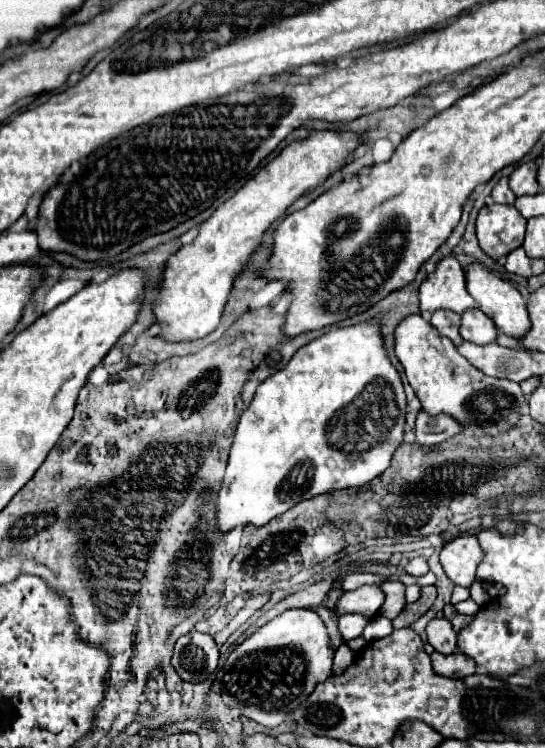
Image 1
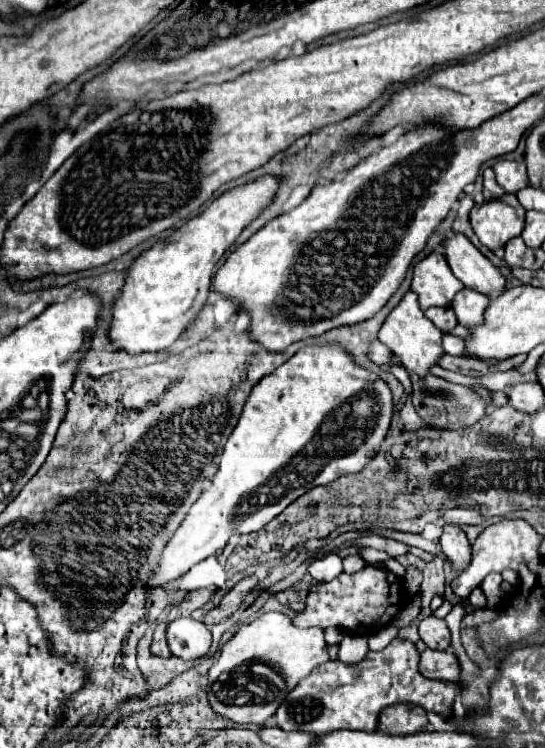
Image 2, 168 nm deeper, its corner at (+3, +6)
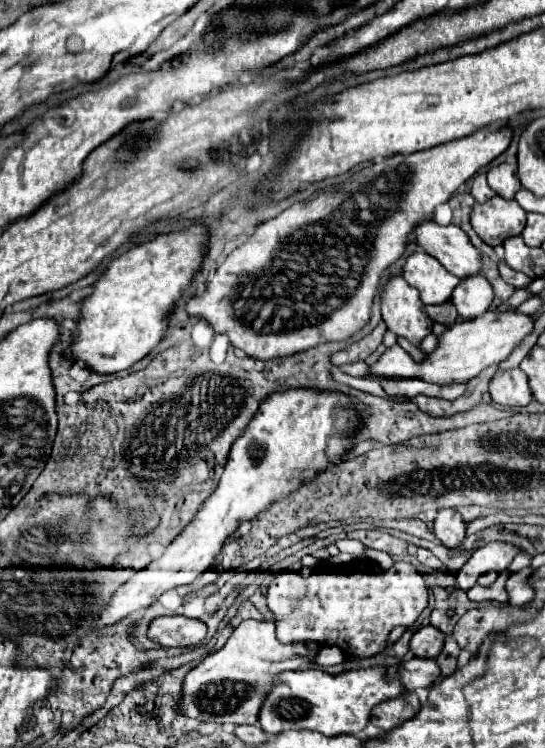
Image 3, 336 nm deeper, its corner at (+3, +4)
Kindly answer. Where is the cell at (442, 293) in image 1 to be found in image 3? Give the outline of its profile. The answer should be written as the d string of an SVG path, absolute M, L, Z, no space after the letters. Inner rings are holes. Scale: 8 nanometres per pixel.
M417 251L407 257L403 267L405 281L421 293L425 305L437 305L451 299L459 279L451 275L435 257L425 251Z

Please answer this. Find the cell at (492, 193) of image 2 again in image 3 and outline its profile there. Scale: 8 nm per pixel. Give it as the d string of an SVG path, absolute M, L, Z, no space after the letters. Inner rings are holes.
M481 173L481 175L477 175L477 177L473 179L471 195L477 199L477 203L485 203L485 201L489 201L491 197L495 197L495 191L487 185L487 179L485 179L485 175L483 175L483 173Z

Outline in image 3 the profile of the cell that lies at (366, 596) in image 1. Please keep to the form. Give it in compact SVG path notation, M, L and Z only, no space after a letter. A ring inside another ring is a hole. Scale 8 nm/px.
M395 563L389 571L373 567L369 571L313 571L309 577L297 575L273 579L267 593L269 609L275 613L277 639L281 643L317 641L319 645L337 645L347 657L369 657L385 649L387 635L397 625L413 625L427 607L427 587L411 563Z

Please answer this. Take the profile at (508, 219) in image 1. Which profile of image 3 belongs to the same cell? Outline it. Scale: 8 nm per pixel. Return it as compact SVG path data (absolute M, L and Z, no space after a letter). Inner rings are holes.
M495 195L487 203L475 205L471 213L471 225L475 233L491 247L503 245L507 237L521 235L525 229L527 213L519 203Z

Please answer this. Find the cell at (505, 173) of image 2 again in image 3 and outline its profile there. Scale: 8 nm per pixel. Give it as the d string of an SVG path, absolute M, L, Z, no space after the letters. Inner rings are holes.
M501 163L497 167L491 167L487 171L487 181L489 187L505 199L513 199L515 193L521 189L521 183L517 179L517 165L511 163Z

